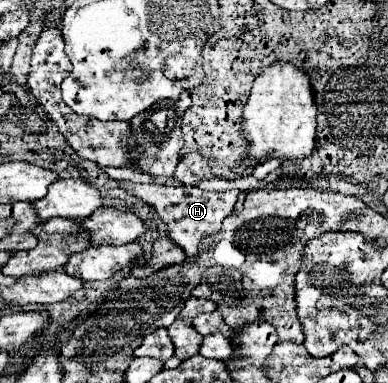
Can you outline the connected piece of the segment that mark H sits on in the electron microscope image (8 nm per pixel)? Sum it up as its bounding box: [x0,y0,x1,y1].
[119,181,239,257]

